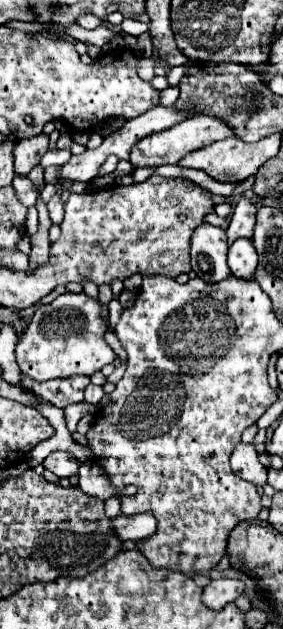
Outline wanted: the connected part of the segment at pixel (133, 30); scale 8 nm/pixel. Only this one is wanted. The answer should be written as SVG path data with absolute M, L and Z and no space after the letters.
M124 19L122 21L122 31L128 33L128 35L138 37L138 35L142 35L142 33L148 31L148 25L142 23L142 21L136 21L136 19Z

